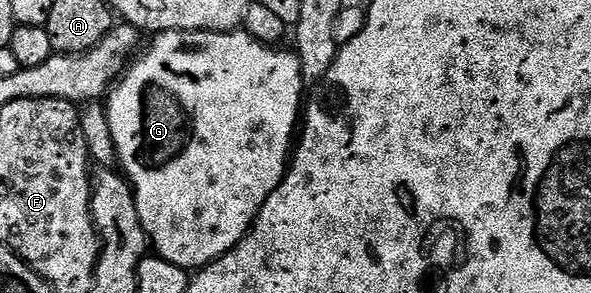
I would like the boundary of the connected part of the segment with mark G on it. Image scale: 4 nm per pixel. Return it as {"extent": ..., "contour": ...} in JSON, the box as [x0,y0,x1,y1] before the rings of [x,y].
{"extent":[106,29,306,269],"contour":[[[237,29],[235,31],[161,31],[153,39],[156,40],[149,45],[148,52],[146,52],[146,47],[143,54],[141,54],[139,58],[129,66],[128,70],[120,76],[116,86],[113,87],[106,96],[106,110],[108,112],[110,137],[114,139],[114,149],[116,150],[119,170],[122,169],[128,174],[126,179],[132,188],[132,198],[136,200],[136,209],[138,211],[138,217],[140,218],[140,224],[142,225],[144,232],[148,235],[148,242],[151,250],[159,255],[160,258],[170,261],[179,267],[185,269],[199,269],[201,267],[207,267],[208,264],[213,263],[215,259],[220,259],[230,249],[234,249],[234,245],[238,245],[238,241],[242,241],[242,237],[248,232],[252,227],[252,222],[258,217],[258,213],[262,209],[266,197],[270,197],[270,193],[274,193],[274,189],[283,181],[284,172],[287,171],[290,162],[290,152],[294,147],[294,136],[298,131],[298,120],[302,115],[302,100],[305,98],[304,90],[306,90],[306,84],[304,75],[300,72],[300,59],[296,54],[291,50],[280,51],[284,49],[277,49],[275,46],[259,43],[254,37],[250,37],[242,29]]]}

